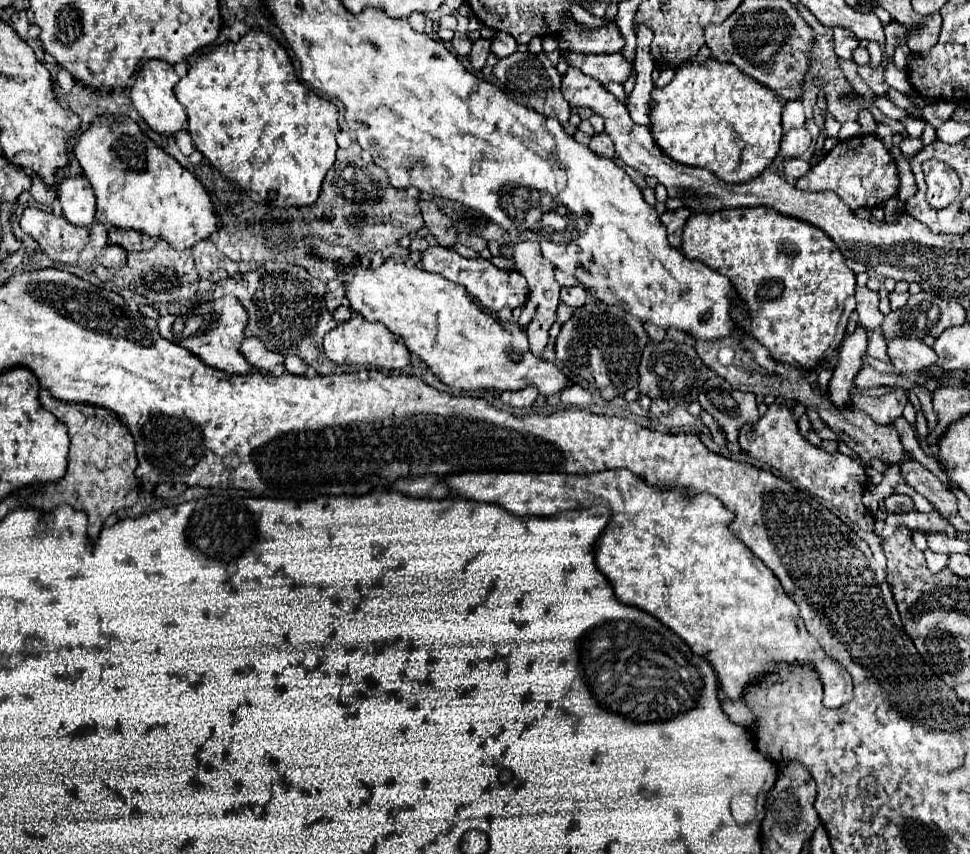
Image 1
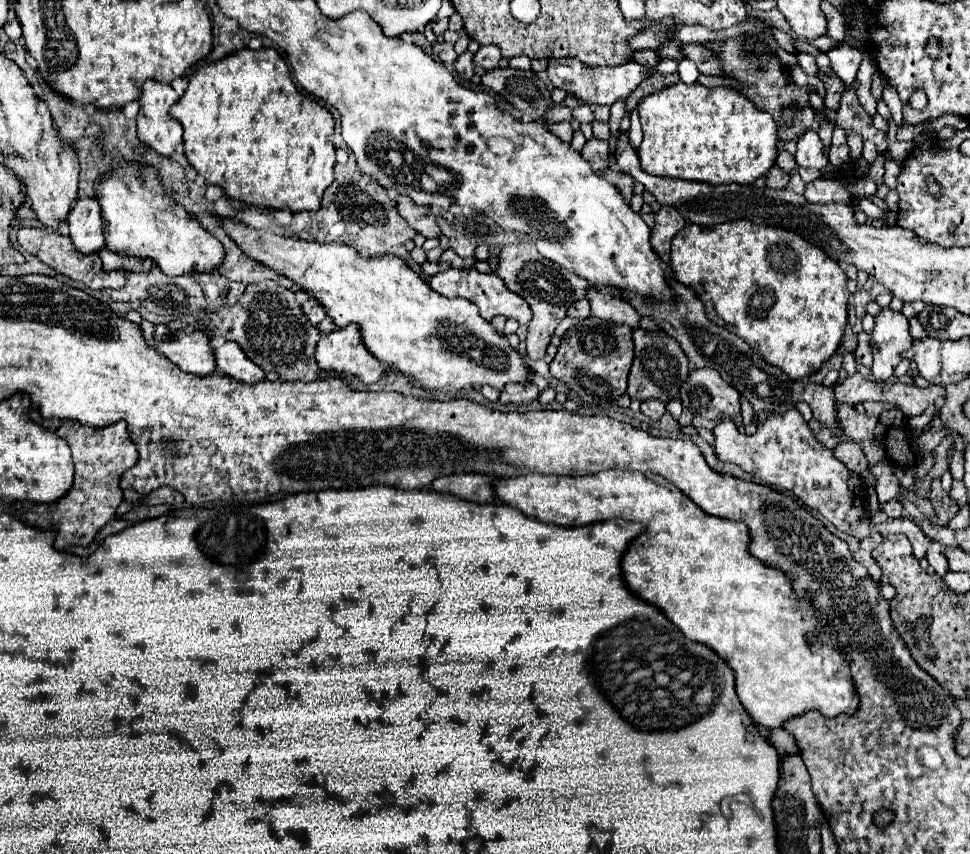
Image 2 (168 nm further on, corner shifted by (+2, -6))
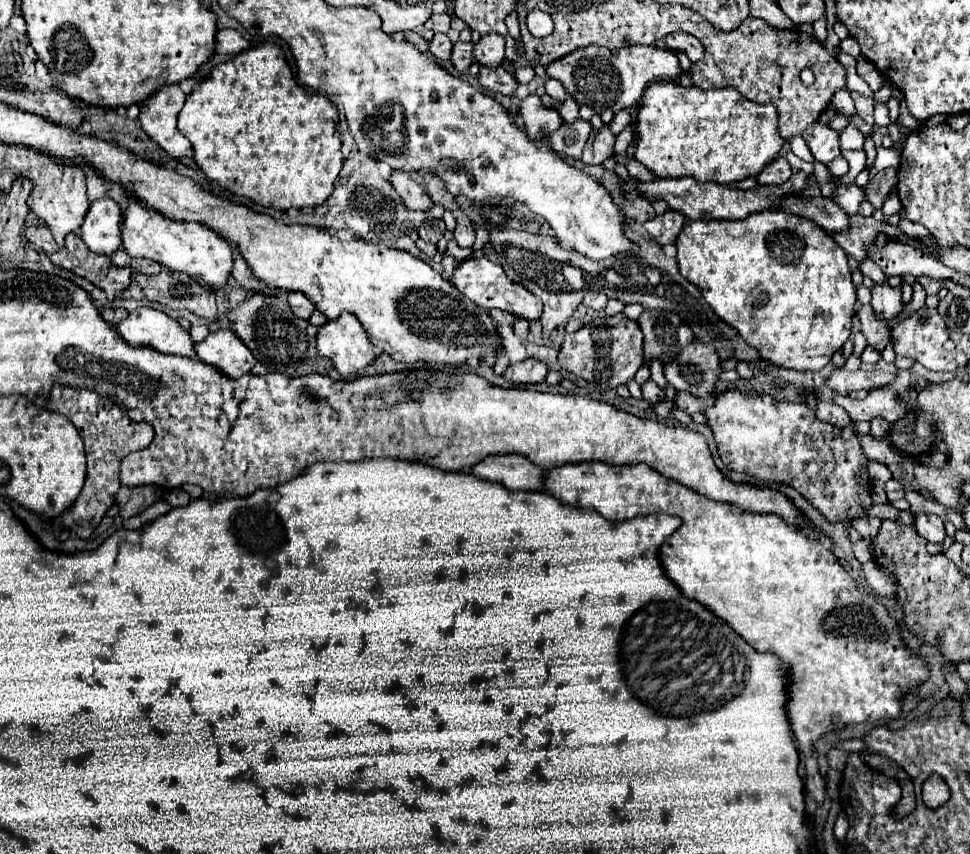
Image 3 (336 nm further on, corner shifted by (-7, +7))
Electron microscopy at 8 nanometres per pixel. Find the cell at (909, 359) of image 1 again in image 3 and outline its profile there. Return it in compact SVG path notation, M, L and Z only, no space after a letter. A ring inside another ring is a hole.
M876 285L872 289L872 307L874 307L874 313L880 321L884 321L884 323L894 321L904 309L900 289Z

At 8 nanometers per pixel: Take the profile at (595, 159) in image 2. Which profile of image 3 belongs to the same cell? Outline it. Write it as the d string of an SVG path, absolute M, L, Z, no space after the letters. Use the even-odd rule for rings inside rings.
M604 125L598 131L594 129L586 141L582 161L594 163L594 165L604 163L614 153L614 141L616 141L616 135L608 129L608 125Z

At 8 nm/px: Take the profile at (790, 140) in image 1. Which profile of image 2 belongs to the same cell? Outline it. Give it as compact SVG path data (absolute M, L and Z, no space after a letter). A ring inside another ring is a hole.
M809 130L805 132L799 142L797 142L797 152L795 152L795 160L797 160L797 166L803 166L803 168L825 168L829 164L827 160L827 152L825 152L825 146L823 142L819 140L817 132Z

